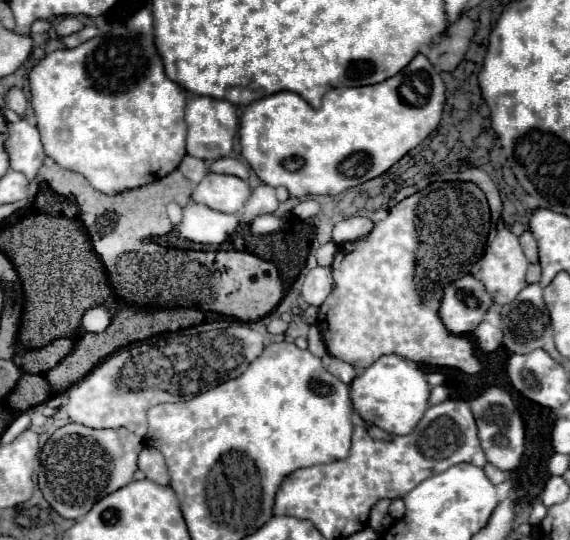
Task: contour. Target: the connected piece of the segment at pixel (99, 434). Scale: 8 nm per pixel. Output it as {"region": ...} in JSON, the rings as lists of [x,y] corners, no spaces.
{"region":[[[68,423],[46,441],[40,453],[40,491],[56,513],[60,513],[66,519],[80,519],[102,497],[114,493],[116,489],[132,481],[132,475],[138,469],[136,457],[142,451],[142,447],[142,439],[132,433],[124,435],[124,441],[120,441],[116,429],[90,429],[80,423]]]}

